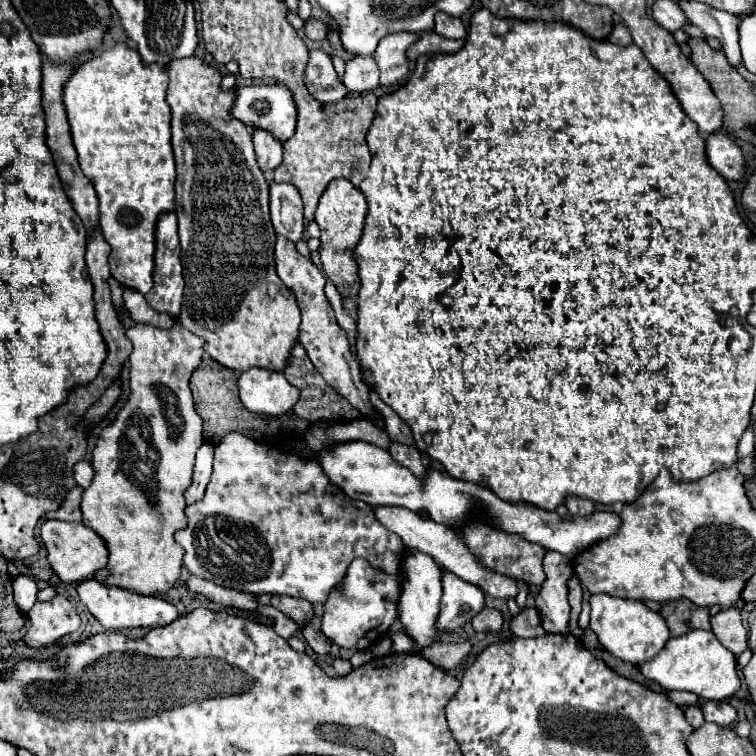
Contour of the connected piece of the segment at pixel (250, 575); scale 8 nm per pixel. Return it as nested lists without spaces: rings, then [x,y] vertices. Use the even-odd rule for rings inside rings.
[[[242,433],[226,435],[214,449],[214,473],[200,503],[186,507],[188,525],[176,533],[184,549],[184,565],[196,577],[210,579],[222,587],[262,595],[300,597],[310,603],[324,603],[330,593],[344,581],[346,567],[352,559],[362,557],[386,575],[402,575],[406,545],[398,535],[388,531],[364,501],[354,501],[332,485],[316,461],[300,459],[274,447],[254,443]]]

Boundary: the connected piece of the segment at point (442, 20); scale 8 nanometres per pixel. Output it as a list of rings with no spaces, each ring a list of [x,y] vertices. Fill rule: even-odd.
[[[436,13],[436,21],[434,21],[434,31],[442,37],[448,39],[466,39],[466,27],[458,17],[446,15],[446,13]]]

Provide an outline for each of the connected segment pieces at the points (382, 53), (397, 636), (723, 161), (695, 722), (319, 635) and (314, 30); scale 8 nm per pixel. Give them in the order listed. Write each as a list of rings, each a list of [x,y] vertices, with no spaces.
[[[400,33],[400,35],[388,35],[380,39],[374,59],[380,69],[380,85],[396,85],[404,81],[410,73],[410,63],[406,57],[406,51],[412,43],[416,43],[420,37],[412,33]]]
[[[400,631],[400,633],[392,633],[392,641],[394,641],[394,651],[396,653],[412,653],[412,641]]]
[[[712,133],[706,137],[706,157],[724,179],[736,181],[744,173],[744,157],[740,147],[722,133]]]
[[[696,705],[686,707],[686,709],[684,709],[684,715],[686,715],[688,723],[690,723],[694,729],[698,729],[698,727],[702,727],[702,725],[704,725],[704,717],[702,717],[700,707],[696,707]]]
[[[308,625],[308,627],[302,629],[302,635],[304,635],[308,647],[310,647],[314,653],[318,653],[318,655],[326,655],[326,653],[330,653],[330,645],[332,645],[332,641],[330,641],[322,631],[316,631],[312,625]]]
[[[310,19],[310,21],[306,21],[304,35],[310,41],[322,41],[326,37],[326,25],[322,21],[318,21],[318,19]]]

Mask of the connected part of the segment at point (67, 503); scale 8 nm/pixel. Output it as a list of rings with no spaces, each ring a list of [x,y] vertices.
[[[74,487],[72,491],[68,491],[64,503],[56,511],[52,511],[52,515],[44,515],[44,519],[58,517],[62,521],[80,523],[82,521],[82,515],[80,515],[80,495],[82,495],[82,489],[80,487]]]

